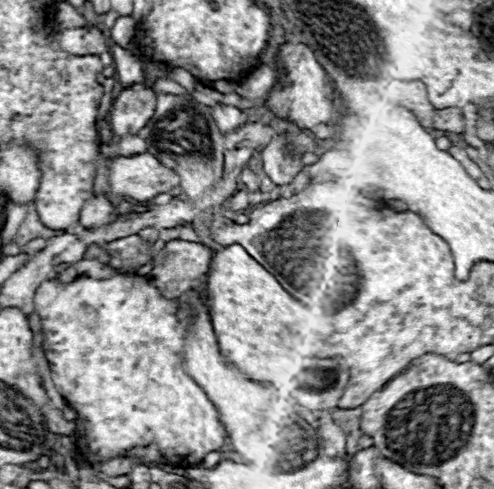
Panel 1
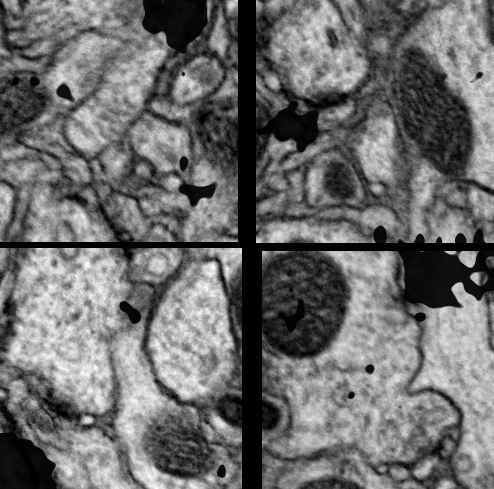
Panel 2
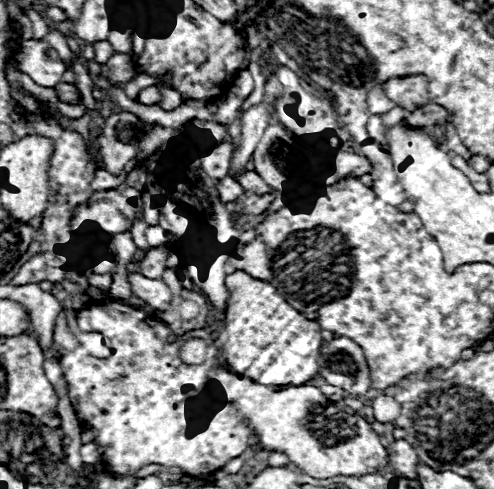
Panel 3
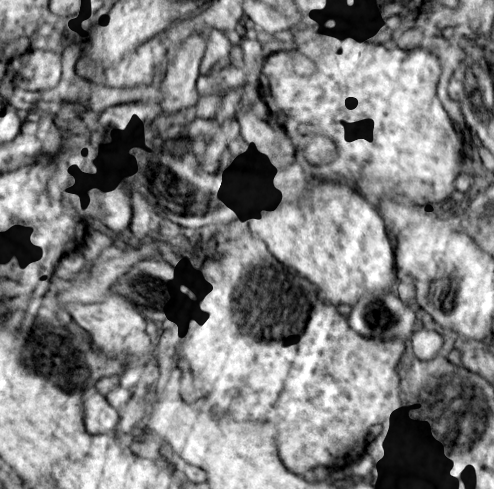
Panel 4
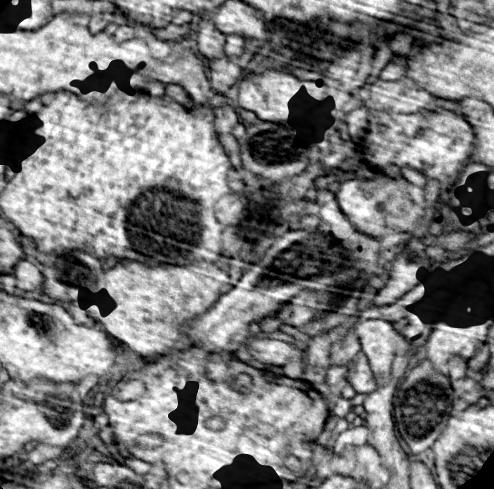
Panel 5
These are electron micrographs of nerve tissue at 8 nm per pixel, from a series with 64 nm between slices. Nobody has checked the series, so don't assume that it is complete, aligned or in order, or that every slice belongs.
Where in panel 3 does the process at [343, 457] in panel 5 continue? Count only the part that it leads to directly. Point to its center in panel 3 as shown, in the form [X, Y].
[4, 317]

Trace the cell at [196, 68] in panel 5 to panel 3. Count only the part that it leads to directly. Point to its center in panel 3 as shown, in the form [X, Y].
[350, 165]

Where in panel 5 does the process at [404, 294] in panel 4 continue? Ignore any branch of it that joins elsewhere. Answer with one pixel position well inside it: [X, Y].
[80, 318]

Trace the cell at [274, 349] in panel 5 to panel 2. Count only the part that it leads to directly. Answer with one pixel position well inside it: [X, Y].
[128, 219]

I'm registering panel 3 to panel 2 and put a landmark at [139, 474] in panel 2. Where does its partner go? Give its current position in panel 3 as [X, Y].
[311, 468]

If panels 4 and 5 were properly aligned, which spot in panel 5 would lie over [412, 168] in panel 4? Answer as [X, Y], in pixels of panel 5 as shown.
[143, 403]

